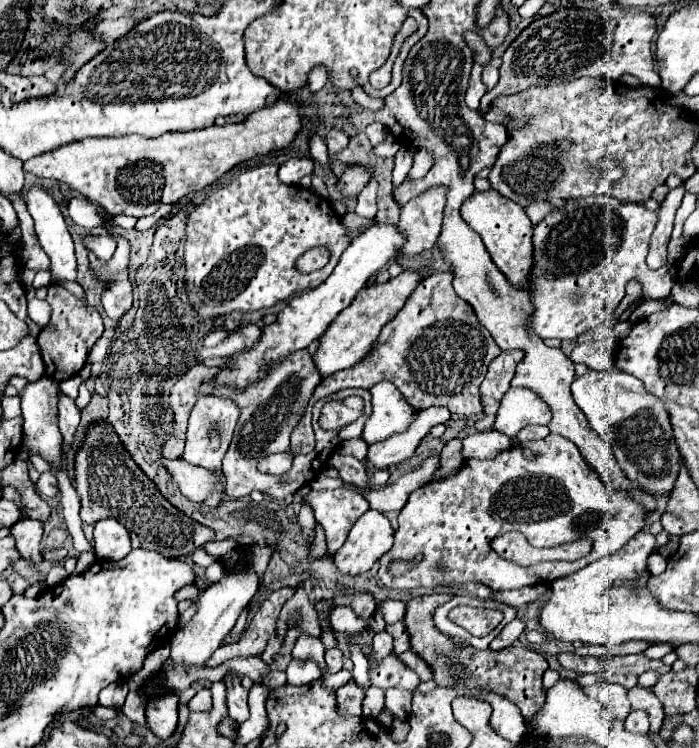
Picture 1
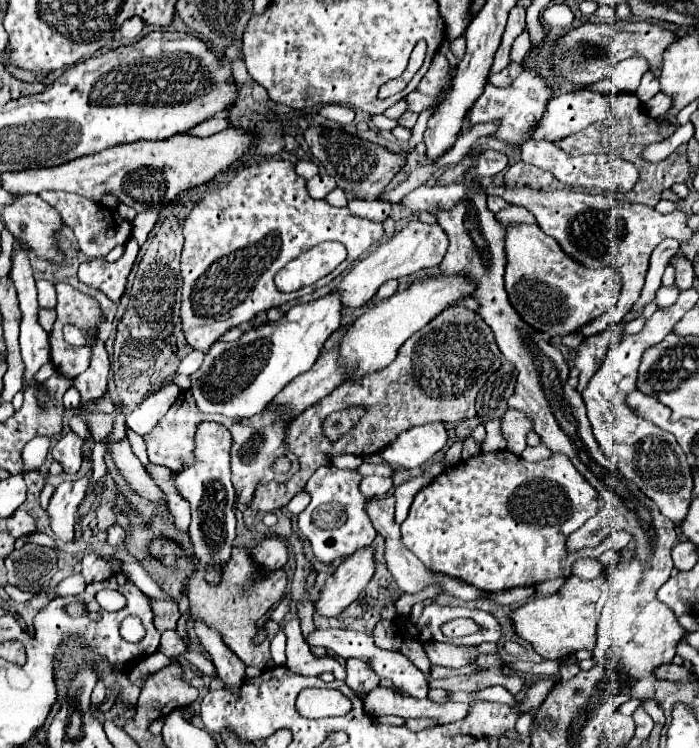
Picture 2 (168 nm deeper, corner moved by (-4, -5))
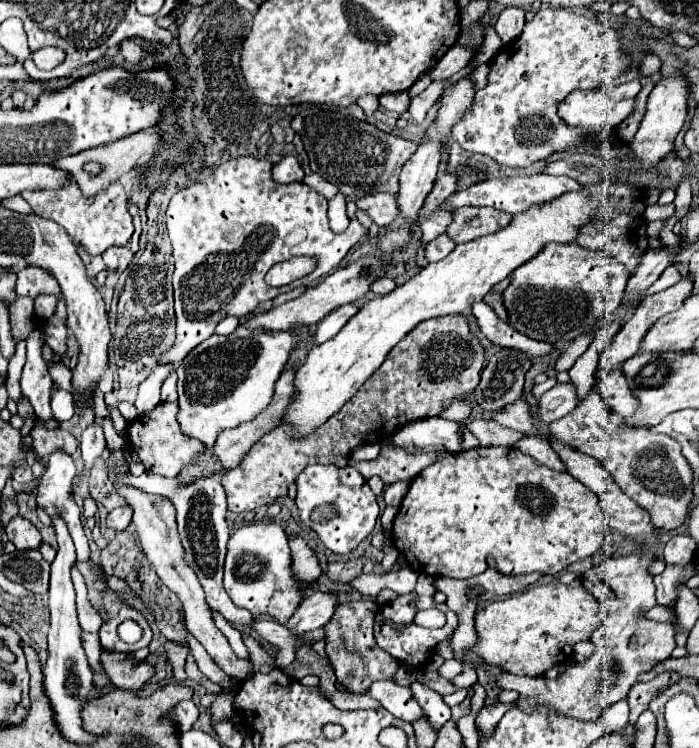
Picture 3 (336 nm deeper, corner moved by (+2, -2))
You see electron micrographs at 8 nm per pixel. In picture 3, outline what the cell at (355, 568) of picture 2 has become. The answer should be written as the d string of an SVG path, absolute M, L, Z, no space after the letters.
M312 592L304 602L296 608L292 618L284 624L294 636L304 636L316 628L322 628L336 610L336 596L330 592Z

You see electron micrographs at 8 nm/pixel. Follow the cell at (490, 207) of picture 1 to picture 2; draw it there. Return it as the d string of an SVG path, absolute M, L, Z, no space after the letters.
M508 225L506 227L506 291L510 303L522 319L560 341L566 333L576 331L588 321L600 317L618 303L622 281L616 269L586 269L572 261L554 237L548 237L538 225Z

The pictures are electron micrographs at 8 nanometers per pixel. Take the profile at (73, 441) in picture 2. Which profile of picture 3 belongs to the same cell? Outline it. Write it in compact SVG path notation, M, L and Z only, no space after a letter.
M54 452L48 458L48 470L44 472L44 476L38 484L38 490L42 490L42 492L36 492L36 506L42 508L48 516L62 516L62 520L66 522L66 526L70 530L70 536L74 540L78 562L90 562L90 548L88 548L88 540L86 540L86 534L84 534L84 524L80 520L80 508L76 506L74 494L72 494L74 474L76 474L76 468L74 468L72 456L68 456L64 452Z

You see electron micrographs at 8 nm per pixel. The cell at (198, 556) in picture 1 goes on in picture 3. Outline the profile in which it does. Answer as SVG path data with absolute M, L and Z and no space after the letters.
M167 641L165 644L165 652L167 659L170 661L173 667L174 678L177 681L183 681L187 679L187 675L184 671L185 661L189 654L189 648L187 644L180 646L172 641Z

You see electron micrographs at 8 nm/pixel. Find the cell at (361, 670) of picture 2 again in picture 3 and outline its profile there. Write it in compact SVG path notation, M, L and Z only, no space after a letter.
M372 600L338 602L336 612L332 614L330 622L324 626L326 656L334 668L336 682L350 694L366 694L372 682L392 680L400 666L396 658L392 658L386 650L382 650L374 640L372 624L374 624L376 612L372 608L378 610L378 606Z

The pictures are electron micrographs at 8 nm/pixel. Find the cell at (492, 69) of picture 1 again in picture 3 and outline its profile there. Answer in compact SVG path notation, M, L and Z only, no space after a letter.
M506 8L498 22L496 22L496 32L502 40L502 44L510 44L522 34L524 28L524 10L522 8Z

